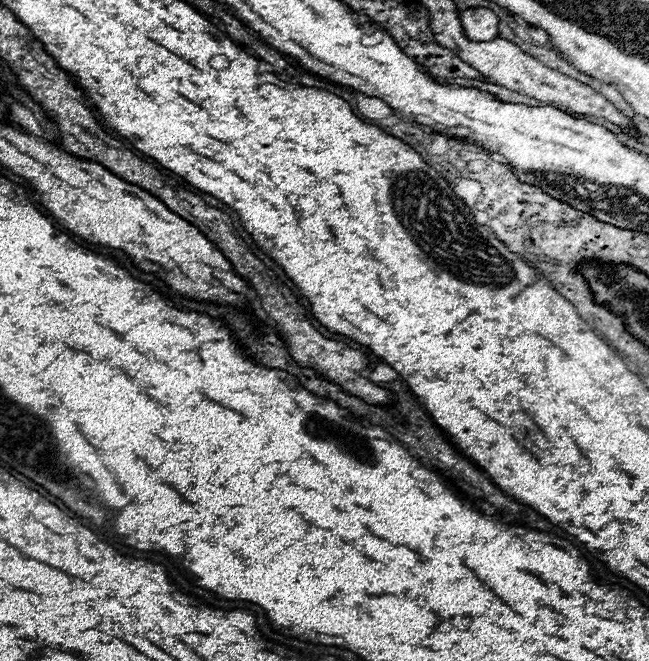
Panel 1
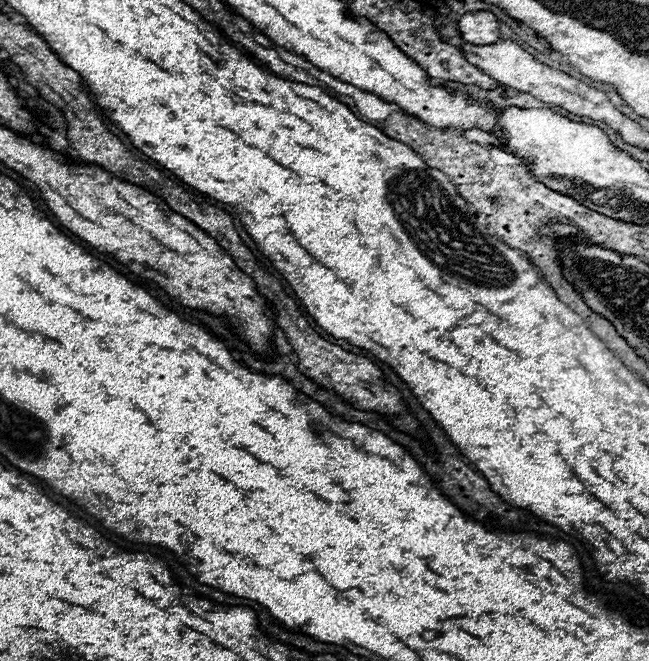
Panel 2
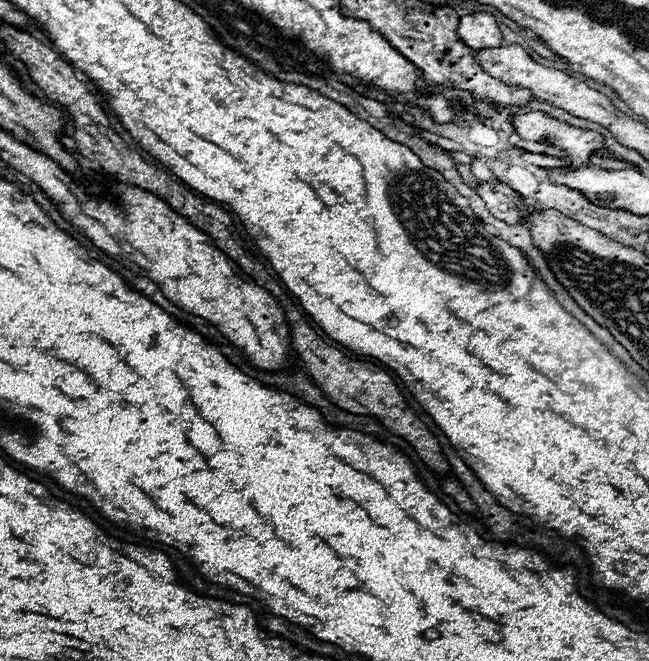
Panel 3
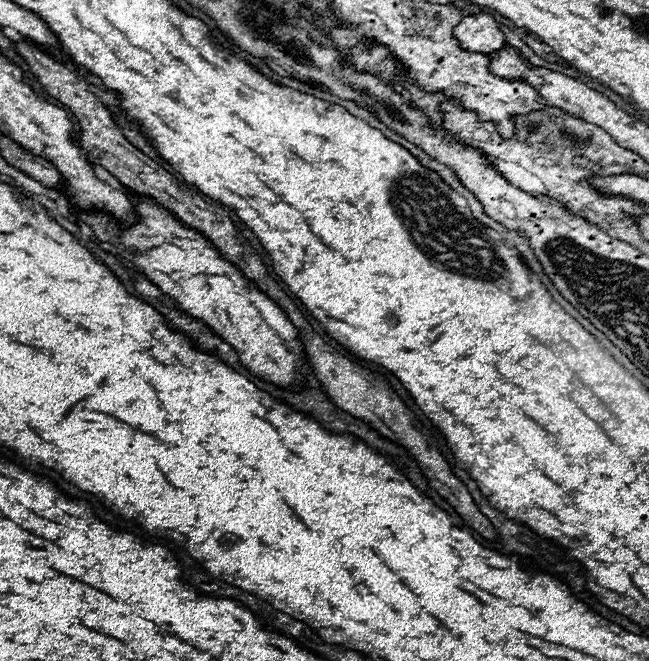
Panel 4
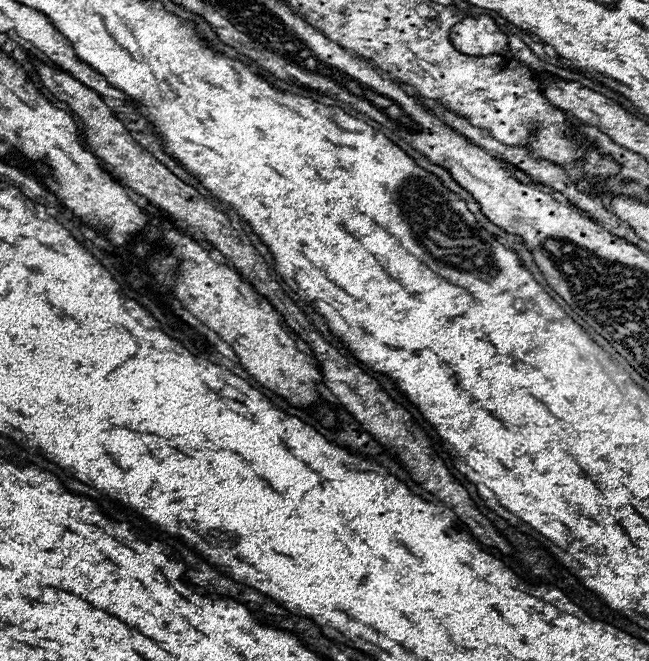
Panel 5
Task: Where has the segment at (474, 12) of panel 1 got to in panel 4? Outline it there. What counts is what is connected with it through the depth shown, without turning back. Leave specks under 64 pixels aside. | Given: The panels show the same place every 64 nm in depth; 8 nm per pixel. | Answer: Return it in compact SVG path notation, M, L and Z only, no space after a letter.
M490 14L464 16L454 28L454 38L458 40L460 48L468 52L492 54L506 46L506 38Z

